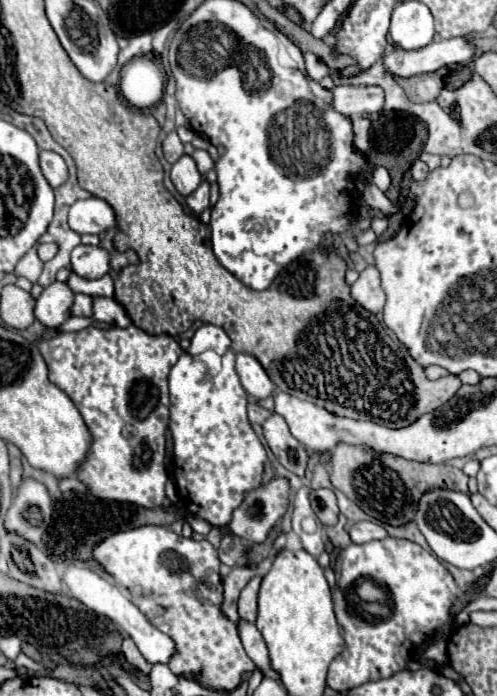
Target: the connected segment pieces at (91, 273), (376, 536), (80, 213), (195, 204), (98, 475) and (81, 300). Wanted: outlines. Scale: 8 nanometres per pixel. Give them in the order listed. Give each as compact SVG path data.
M83 244L77 246L71 252L71 264L73 264L73 272L87 280L103 278L111 270L107 250L99 246L83 246Z
M369 520L353 524L349 534L351 534L351 540L355 544L365 544L365 542L371 542L371 540L383 540L383 538L389 536L383 526L375 524L375 522L369 522Z
M101 198L77 200L69 210L69 228L77 234L99 234L115 226L113 208Z
M203 180L203 182L199 184L199 188L187 196L187 204L189 204L189 208L191 208L193 212L197 212L197 214L203 212L203 210L209 206L209 182L207 182L207 180Z
M135 324L127 328L95 328L89 326L79 332L59 332L51 340L39 342L39 350L49 368L49 380L63 390L79 414L83 416L89 432L91 446L79 464L77 480L101 500L129 502L143 508L155 508L165 502L165 438L169 426L169 388L167 376L171 366L181 356L181 346L169 334L149 334Z
M75 294L71 316L89 316L91 314L91 298L87 294Z

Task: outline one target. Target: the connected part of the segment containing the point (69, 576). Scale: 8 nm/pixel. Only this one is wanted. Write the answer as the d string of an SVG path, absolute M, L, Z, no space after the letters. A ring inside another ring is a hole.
M71 566L71 568L65 572L63 580L67 582L69 594L71 594L73 598L81 600L87 608L95 610L97 614L107 616L107 618L113 620L123 632L127 632L127 634L135 640L139 652L143 654L143 658L145 658L147 662L151 662L151 664L169 664L169 660L171 660L173 654L177 652L177 650L175 650L175 642L171 640L171 636L163 634L163 632L157 630L153 624L149 624L147 618L139 612L139 608L137 608L137 606L123 594L123 590L117 588L111 580L107 580L105 576L101 576L101 574L93 572L93 570L89 570L89 568L81 568L81 566Z

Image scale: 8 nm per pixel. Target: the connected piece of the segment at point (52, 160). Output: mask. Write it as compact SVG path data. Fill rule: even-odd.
M41 150L39 152L39 162L41 162L41 170L43 176L47 178L47 182L57 188L59 184L63 184L67 180L67 166L65 160L51 150Z

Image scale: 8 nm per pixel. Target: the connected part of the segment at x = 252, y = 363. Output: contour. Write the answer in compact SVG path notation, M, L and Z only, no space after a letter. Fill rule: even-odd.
M237 354L235 370L237 370L237 376L239 376L239 380L241 380L241 384L249 396L253 396L257 400L271 396L275 384L269 380L265 370L261 368L261 364L253 356Z

